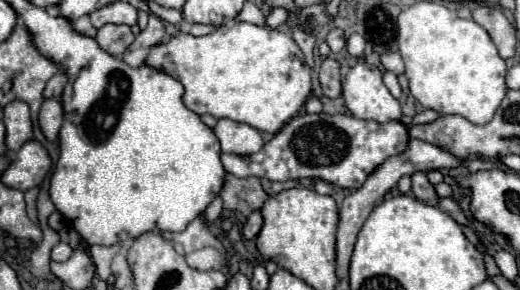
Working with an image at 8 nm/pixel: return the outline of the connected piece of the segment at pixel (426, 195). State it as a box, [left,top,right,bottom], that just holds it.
[411,172,441,206]

